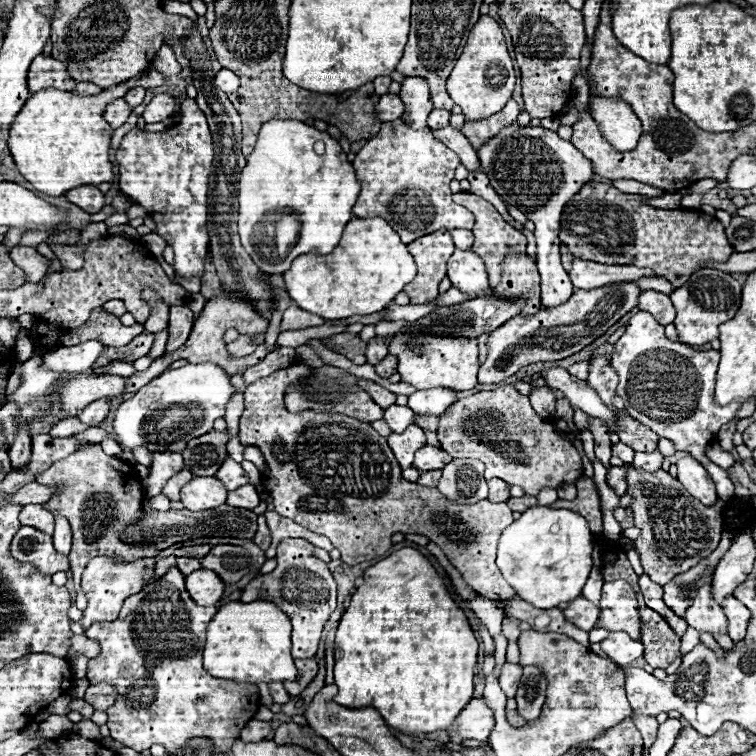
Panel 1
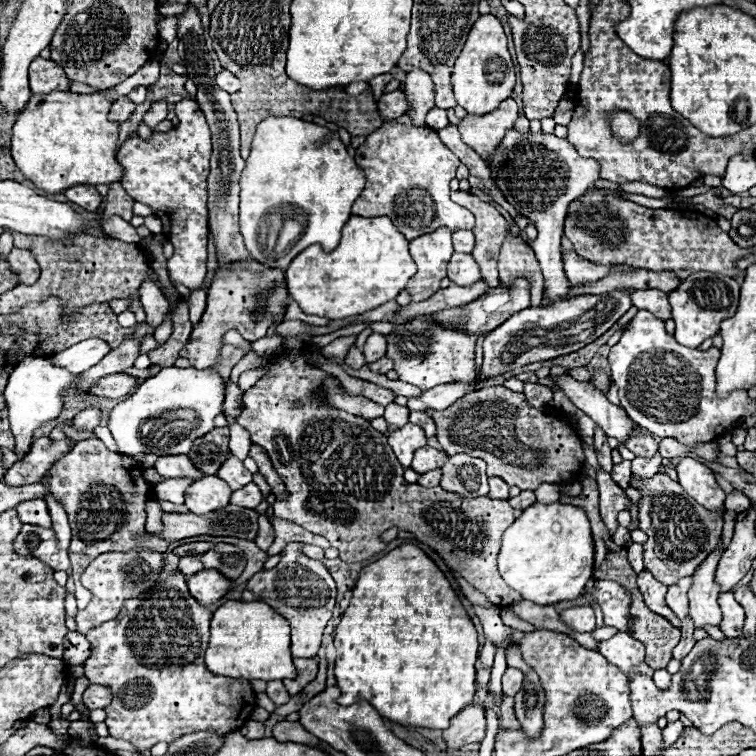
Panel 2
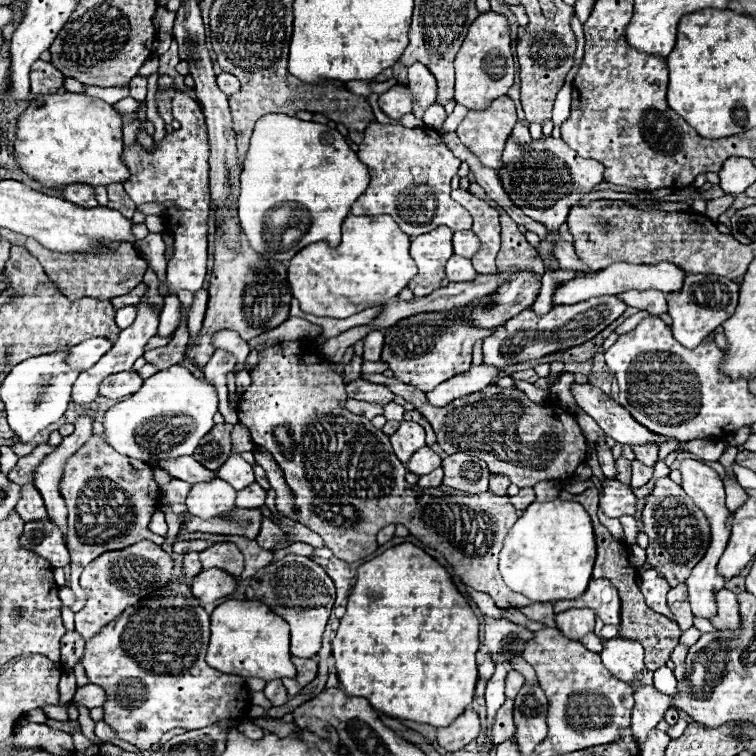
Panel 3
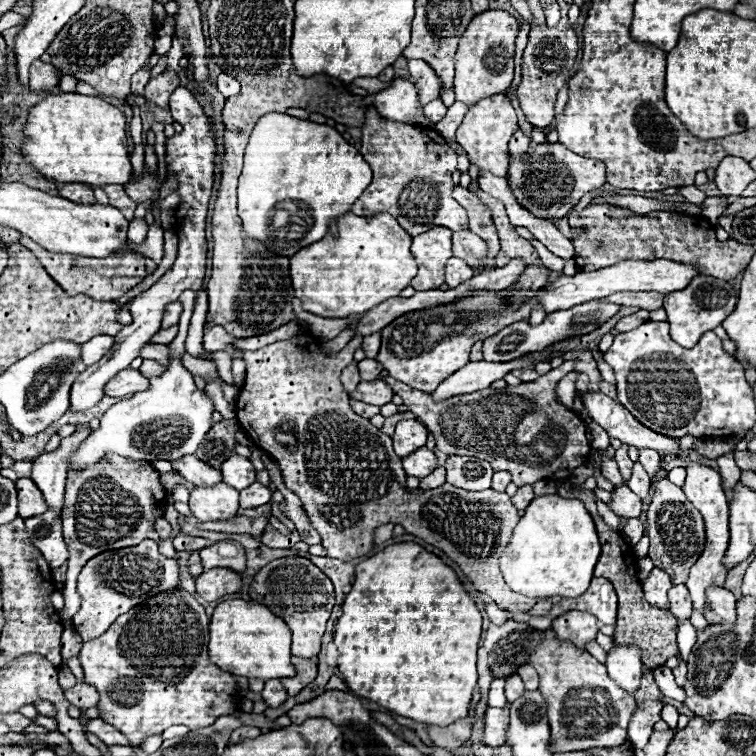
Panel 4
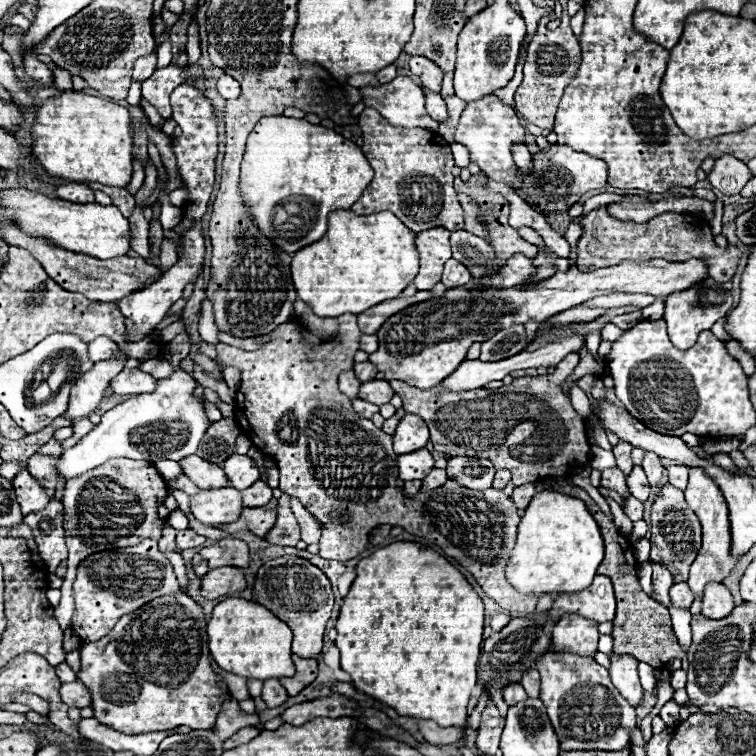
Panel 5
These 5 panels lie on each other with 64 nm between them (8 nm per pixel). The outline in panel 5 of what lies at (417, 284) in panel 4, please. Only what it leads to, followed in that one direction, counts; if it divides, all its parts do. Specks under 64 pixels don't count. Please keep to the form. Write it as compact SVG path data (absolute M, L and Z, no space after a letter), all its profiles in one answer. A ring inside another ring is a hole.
M434 228L416 234L416 248L420 252L420 272L414 278L418 290L430 290L442 278L442 268L450 254L450 230Z

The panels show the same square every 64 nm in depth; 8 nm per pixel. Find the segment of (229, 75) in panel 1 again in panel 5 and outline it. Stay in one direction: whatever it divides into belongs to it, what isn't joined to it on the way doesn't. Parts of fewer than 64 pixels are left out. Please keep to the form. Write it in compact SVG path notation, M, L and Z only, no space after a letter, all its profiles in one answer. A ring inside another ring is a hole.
M222 74L222 76L218 78L218 92L220 92L222 98L226 98L226 100L234 100L234 98L238 98L238 96L242 94L240 84L238 84L232 76L226 76L226 74Z

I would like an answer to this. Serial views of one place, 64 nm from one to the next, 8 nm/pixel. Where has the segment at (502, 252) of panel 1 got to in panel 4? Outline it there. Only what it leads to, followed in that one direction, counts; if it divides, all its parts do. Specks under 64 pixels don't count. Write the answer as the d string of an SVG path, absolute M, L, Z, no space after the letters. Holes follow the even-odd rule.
M456 186L452 196L466 208L468 212L468 230L478 234L486 244L488 244L488 258L478 266L480 270L488 270L494 266L494 256L498 254L498 234L496 234L496 228L492 224L492 214L490 210L476 198L476 194L468 192L466 188L460 188Z

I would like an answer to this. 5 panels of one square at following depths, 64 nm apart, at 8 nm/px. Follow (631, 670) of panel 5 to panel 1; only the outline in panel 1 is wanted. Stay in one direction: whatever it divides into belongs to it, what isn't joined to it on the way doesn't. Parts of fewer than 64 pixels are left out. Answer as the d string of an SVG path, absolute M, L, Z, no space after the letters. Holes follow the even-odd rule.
M612 632L608 638L604 638L600 642L602 650L606 652L608 658L612 658L620 668L630 666L630 662L642 658L644 654L644 646L638 640L632 640L628 634L624 632Z

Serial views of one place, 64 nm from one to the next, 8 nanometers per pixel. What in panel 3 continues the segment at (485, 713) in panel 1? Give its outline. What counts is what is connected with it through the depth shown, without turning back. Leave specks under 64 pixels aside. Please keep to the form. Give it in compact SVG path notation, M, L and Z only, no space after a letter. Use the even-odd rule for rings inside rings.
M466 710L448 728L440 728L436 732L436 740L448 752L456 752L464 748L466 744L474 742L478 734L480 734L480 718L476 712Z

